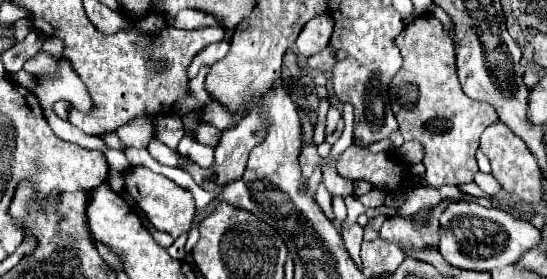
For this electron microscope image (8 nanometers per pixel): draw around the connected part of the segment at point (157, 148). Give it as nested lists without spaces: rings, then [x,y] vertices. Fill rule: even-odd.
[[[157,137],[149,143],[147,151],[149,151],[149,155],[151,155],[155,161],[159,161],[161,165],[169,165],[169,167],[177,167],[177,165],[179,165],[177,153],[171,151],[171,149],[169,149],[165,143],[161,143]]]

